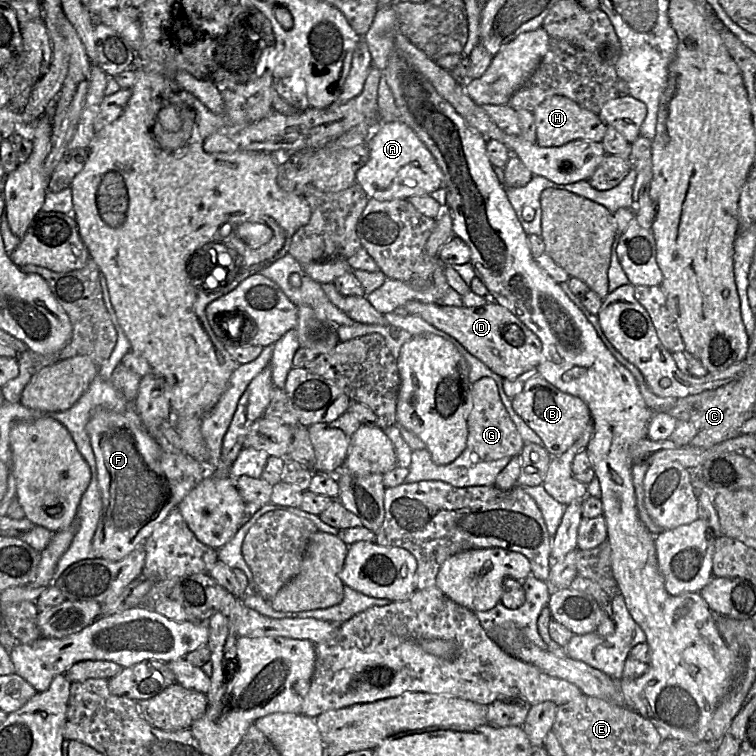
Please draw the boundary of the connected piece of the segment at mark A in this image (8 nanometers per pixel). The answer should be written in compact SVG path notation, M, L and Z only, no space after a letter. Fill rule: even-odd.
M403 121L382 123L367 139L370 152L368 162L356 173L356 182L367 196L378 201L408 200L413 196L426 196L439 188L446 189L445 177L435 158L416 133Z

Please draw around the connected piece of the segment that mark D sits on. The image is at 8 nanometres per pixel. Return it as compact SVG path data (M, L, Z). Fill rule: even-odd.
M410 300L403 307L409 314L421 317L454 337L473 356L503 379L516 380L527 371L537 368L541 361L541 340L517 316L498 303L469 308Z

